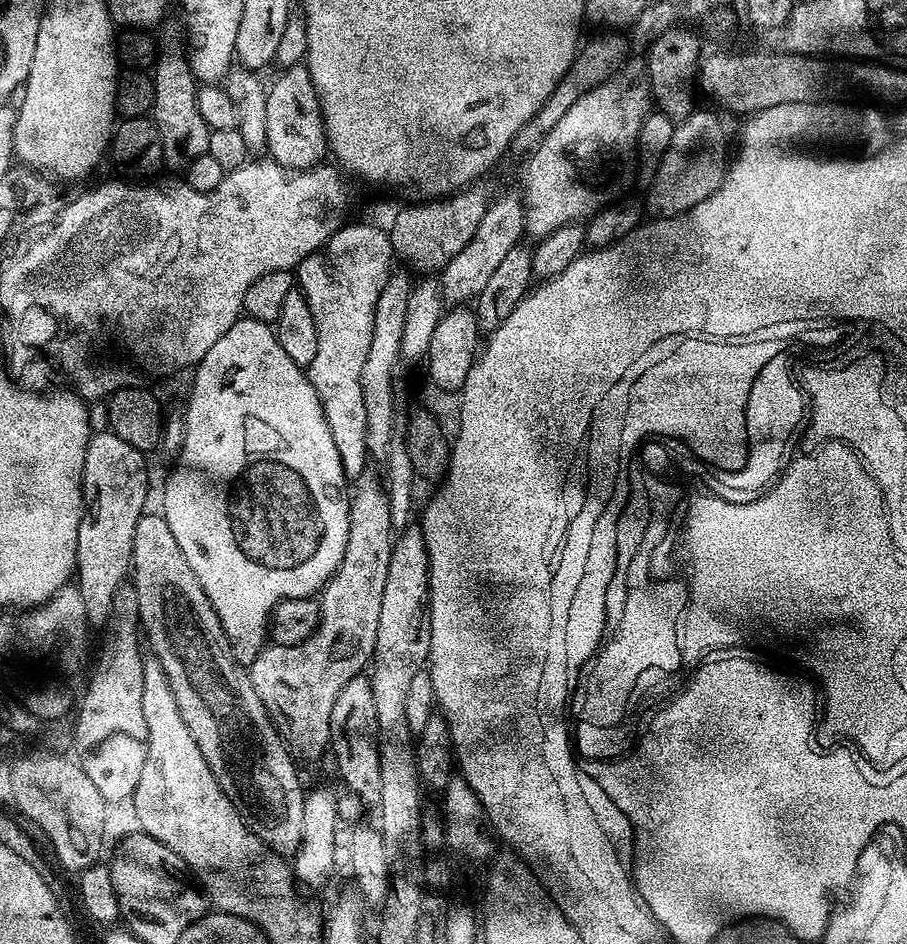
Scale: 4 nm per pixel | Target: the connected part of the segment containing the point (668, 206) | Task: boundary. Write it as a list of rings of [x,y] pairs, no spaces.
[[[693,111],[691,116],[685,116],[683,120],[676,124],[674,138],[670,138],[670,146],[664,151],[664,157],[660,159],[660,164],[656,167],[656,179],[647,185],[648,200],[646,208],[653,217],[663,218],[666,216],[679,216],[680,213],[698,206],[724,180],[726,171],[726,156],[724,160],[724,128],[720,125],[720,120],[712,112]]]

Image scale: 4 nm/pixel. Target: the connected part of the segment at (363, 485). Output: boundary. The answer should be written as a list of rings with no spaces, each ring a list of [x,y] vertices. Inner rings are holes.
[[[366,470],[354,481],[354,491],[350,496],[352,509],[350,510],[350,530],[348,531],[348,541],[346,542],[346,550],[342,562],[338,566],[338,570],[324,585],[319,593],[320,601],[320,624],[314,630],[314,634],[310,634],[310,638],[306,638],[306,642],[302,642],[298,646],[278,646],[274,643],[269,643],[267,646],[260,649],[259,654],[251,657],[250,660],[250,675],[254,682],[254,690],[258,690],[258,698],[262,698],[262,704],[266,706],[266,710],[276,724],[280,735],[287,741],[289,749],[297,757],[305,756],[308,760],[316,760],[329,747],[332,731],[330,730],[330,710],[334,710],[334,702],[338,698],[338,694],[342,690],[342,686],[346,686],[346,682],[350,682],[350,678],[361,675],[369,667],[370,661],[375,654],[375,642],[378,637],[379,619],[382,611],[382,596],[386,587],[386,578],[389,573],[389,565],[391,560],[392,545],[394,543],[394,527],[391,522],[391,504],[388,501],[388,493],[385,485],[382,483],[381,477],[375,476],[372,470]]]

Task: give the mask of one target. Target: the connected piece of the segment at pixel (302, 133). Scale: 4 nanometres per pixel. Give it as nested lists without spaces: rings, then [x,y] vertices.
[[[304,64],[283,69],[266,98],[266,149],[267,155],[293,172],[305,172],[307,168],[318,168],[329,155],[328,139],[320,103],[312,88],[312,79]]]

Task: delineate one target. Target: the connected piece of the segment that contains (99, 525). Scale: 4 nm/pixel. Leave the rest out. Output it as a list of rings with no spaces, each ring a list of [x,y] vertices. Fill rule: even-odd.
[[[110,430],[97,432],[88,441],[86,466],[84,467],[85,514],[78,530],[75,583],[86,606],[86,618],[93,629],[103,629],[112,616],[114,594],[129,579],[132,566],[132,539],[140,517],[145,515],[144,503],[148,500],[148,464],[145,453],[139,452],[130,442],[122,442]]]

